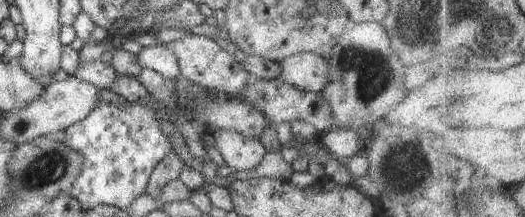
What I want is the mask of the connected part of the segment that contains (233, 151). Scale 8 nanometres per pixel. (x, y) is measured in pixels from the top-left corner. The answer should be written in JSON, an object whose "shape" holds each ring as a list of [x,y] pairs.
{"shape":[[[220,129],[215,136],[215,143],[225,165],[238,171],[258,167],[265,154],[259,139],[244,137],[232,129]]]}

